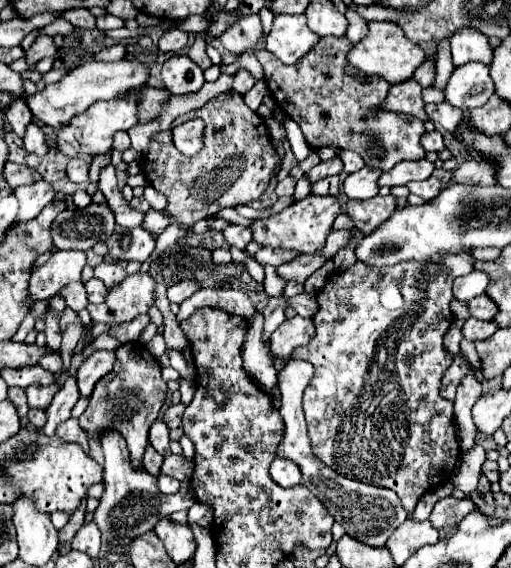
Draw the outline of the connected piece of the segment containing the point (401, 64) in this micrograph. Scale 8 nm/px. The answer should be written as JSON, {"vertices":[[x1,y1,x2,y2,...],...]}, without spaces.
{"vertices":[[371,21,369,23,369,35,363,41,359,41,355,45,355,49,349,51,347,59,355,69,359,69,367,75,385,77,391,85,395,85,401,81,409,81,413,77,415,69,425,61,425,53,419,45,413,45,405,37,403,29,397,23,393,23,393,21]]}

